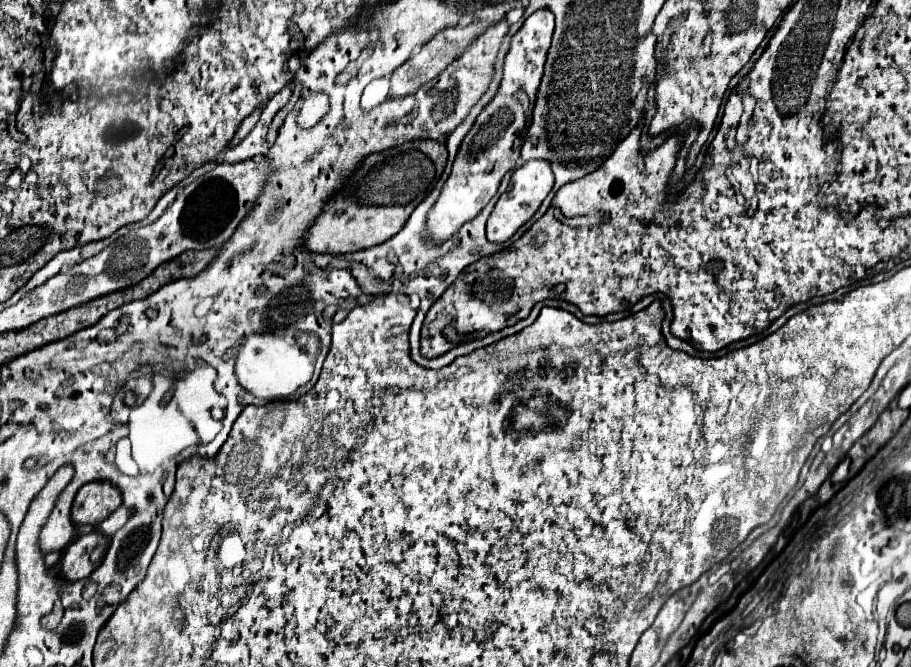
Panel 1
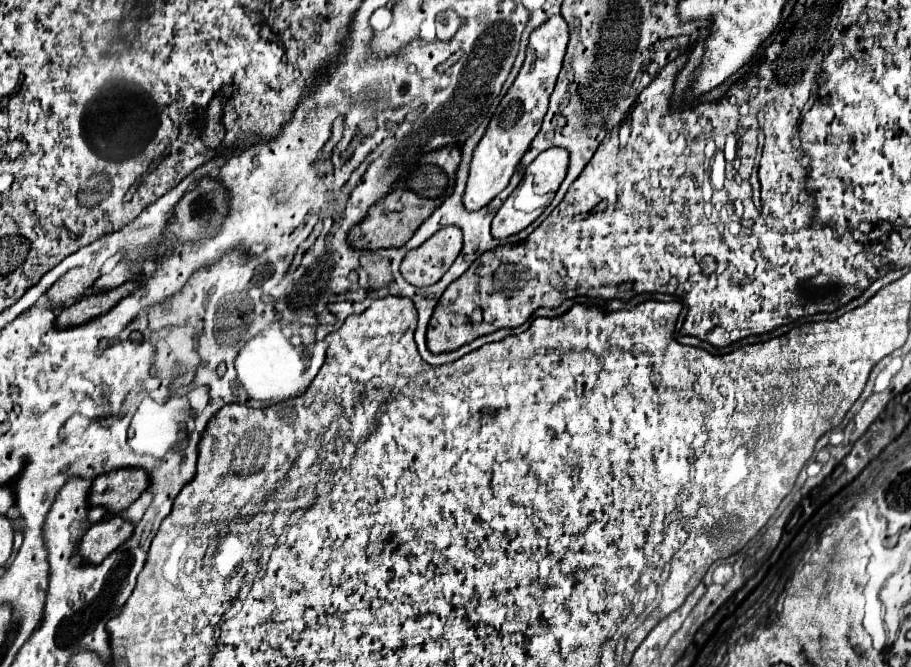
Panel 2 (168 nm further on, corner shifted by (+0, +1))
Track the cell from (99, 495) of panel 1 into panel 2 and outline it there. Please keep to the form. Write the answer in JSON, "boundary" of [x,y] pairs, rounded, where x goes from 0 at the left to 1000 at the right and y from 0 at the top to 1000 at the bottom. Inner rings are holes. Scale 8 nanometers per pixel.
{"boundary":[[[150,702],[124,705],[120,711],[111,711],[102,717],[95,756],[100,762],[115,762],[124,771],[135,768],[142,756],[146,756],[155,738],[161,732],[161,714]]]}

